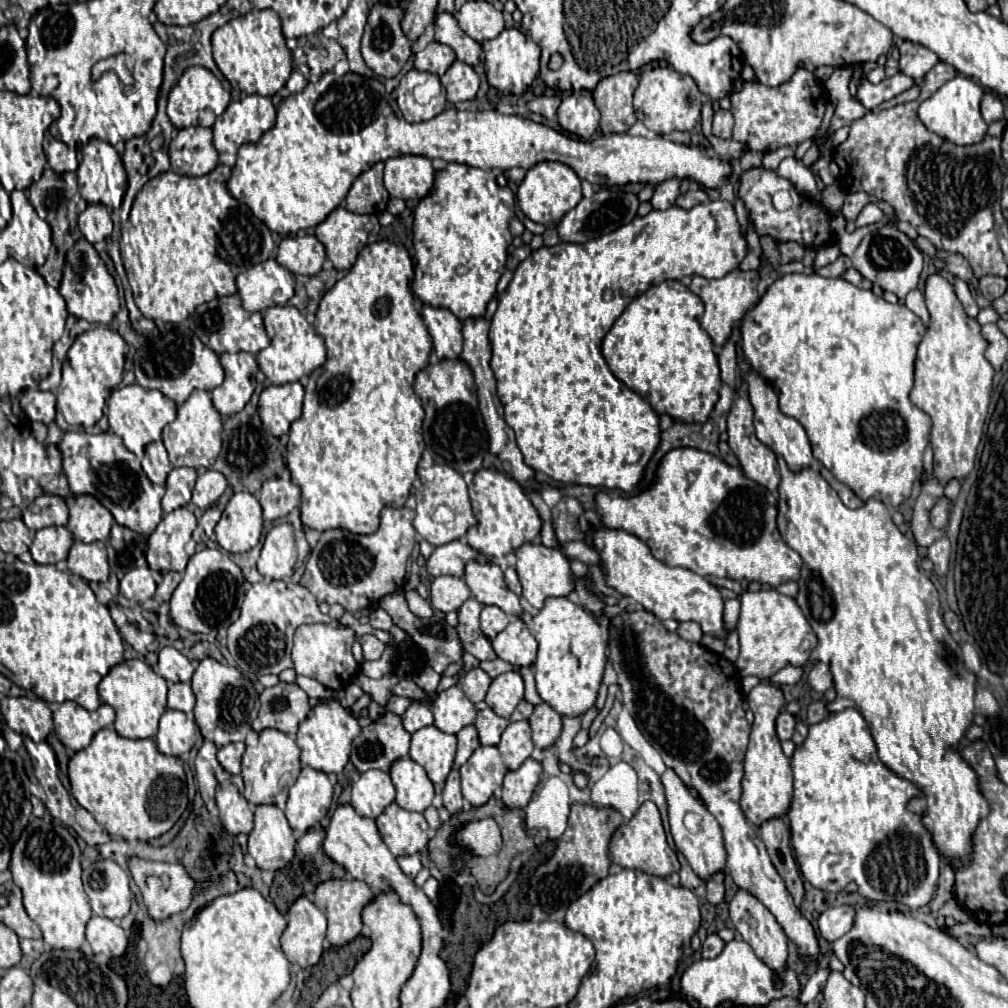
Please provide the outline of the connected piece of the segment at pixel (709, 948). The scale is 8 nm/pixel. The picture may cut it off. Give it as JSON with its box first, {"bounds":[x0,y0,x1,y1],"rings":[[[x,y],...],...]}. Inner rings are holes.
{"bounds":[702,934,726,958],"rings":[[[710,934],[702,942],[702,958],[716,958],[724,950],[724,946],[726,946],[726,942],[718,934]]]}

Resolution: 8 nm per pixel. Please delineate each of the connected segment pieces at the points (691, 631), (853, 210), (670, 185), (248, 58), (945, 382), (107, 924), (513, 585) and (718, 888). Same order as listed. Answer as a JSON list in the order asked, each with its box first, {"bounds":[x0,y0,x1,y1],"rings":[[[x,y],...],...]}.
[{"bounds":[676,622,704,642],"rings":[[[682,622],[676,632],[678,632],[682,638],[686,638],[688,642],[700,642],[702,636],[704,636],[702,628],[700,628],[696,622]]]},{"bounds":[842,192,870,220],"rings":[[[850,192],[844,200],[842,206],[842,216],[846,220],[856,220],[856,216],[860,214],[860,210],[870,202],[870,196],[866,192]]]},{"bounds":[650,178,680,210],"rings":[[[676,178],[658,184],[656,190],[654,190],[654,196],[652,196],[652,200],[650,200],[652,208],[654,208],[654,210],[668,210],[668,208],[676,202],[678,188],[680,188],[680,180],[676,180]]]},{"bounds":[212,10,294,96],"rings":[[[252,10],[242,18],[226,22],[212,34],[212,50],[224,78],[246,94],[274,96],[280,88],[284,88],[294,68],[292,52],[286,46],[280,18],[274,14],[274,10]]]},{"bounds":[910,274,994,486],"rings":[[[942,274],[928,276],[924,298],[930,312],[930,324],[918,346],[910,400],[932,420],[933,475],[946,486],[950,480],[964,480],[974,468],[976,448],[986,424],[994,368],[984,358],[986,340],[980,336],[980,324],[964,314],[954,294],[954,286]]]},{"bounds":[86,916,128,958],"rings":[[[92,916],[86,926],[86,940],[90,942],[94,954],[104,954],[108,958],[118,958],[128,946],[124,930],[110,918]]]},{"bounds":[504,568,522,594],"rings":[[[508,568],[506,572],[504,572],[504,578],[506,578],[506,584],[508,584],[508,588],[514,592],[514,594],[522,594],[522,586],[520,586],[520,580],[518,580],[518,574],[516,574],[516,570],[514,568]]]},{"bounds":[706,872,724,906],"rings":[[[716,872],[706,880],[706,902],[718,906],[724,900],[724,872]]]}]

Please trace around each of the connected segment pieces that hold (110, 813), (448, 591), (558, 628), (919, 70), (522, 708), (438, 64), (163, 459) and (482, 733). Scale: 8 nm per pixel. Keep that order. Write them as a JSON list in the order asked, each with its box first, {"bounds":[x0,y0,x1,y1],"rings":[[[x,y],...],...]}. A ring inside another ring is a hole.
[{"bounds":[68,728,188,840],"rings":[[[102,728],[88,748],[68,764],[70,792],[110,836],[124,840],[154,840],[166,834],[188,806],[186,774],[180,758],[158,752],[152,738],[128,740],[114,728]]]},{"bounds":[430,576,470,612],"rings":[[[438,576],[430,588],[430,602],[434,610],[452,612],[458,610],[470,598],[470,590],[462,578]]]},{"bounds":[528,598,606,718],"rings":[[[548,598],[546,606],[528,622],[538,642],[538,658],[532,666],[540,698],[560,716],[578,718],[596,702],[606,668],[606,636],[592,614],[568,598]]]},{"bounds":[900,42,938,78],"rings":[[[902,42],[900,44],[900,72],[910,78],[922,78],[930,68],[938,64],[938,56],[922,44]]]},{"bounds":[510,700,532,722],"rings":[[[522,700],[520,704],[518,704],[518,708],[512,712],[512,716],[510,716],[510,722],[516,722],[516,720],[528,720],[528,716],[532,714],[532,704],[528,704],[526,700]]]},{"bounds":[414,42,456,76],"rings":[[[430,42],[424,50],[414,54],[414,68],[420,72],[430,72],[436,76],[442,76],[452,62],[456,60],[452,48],[440,44],[440,42]]]},{"bounds":[142,442,172,486],"rings":[[[152,442],[150,446],[146,446],[146,456],[142,460],[142,468],[144,468],[146,476],[150,478],[150,482],[154,482],[158,486],[166,484],[172,464],[168,460],[168,452],[162,442]]]},{"bounds":[474,708,508,746],"rings":[[[486,708],[486,710],[478,712],[474,726],[478,730],[482,746],[496,746],[500,742],[500,736],[502,736],[504,728],[508,726],[508,720],[494,714],[490,708]]]}]

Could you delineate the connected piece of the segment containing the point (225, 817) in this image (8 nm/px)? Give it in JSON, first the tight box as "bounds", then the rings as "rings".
{"bounds":[216,776,254,834],"rings":[[[230,776],[228,780],[220,782],[216,790],[220,820],[230,834],[250,834],[250,830],[254,828],[254,812],[242,796],[242,790],[242,776]]]}

